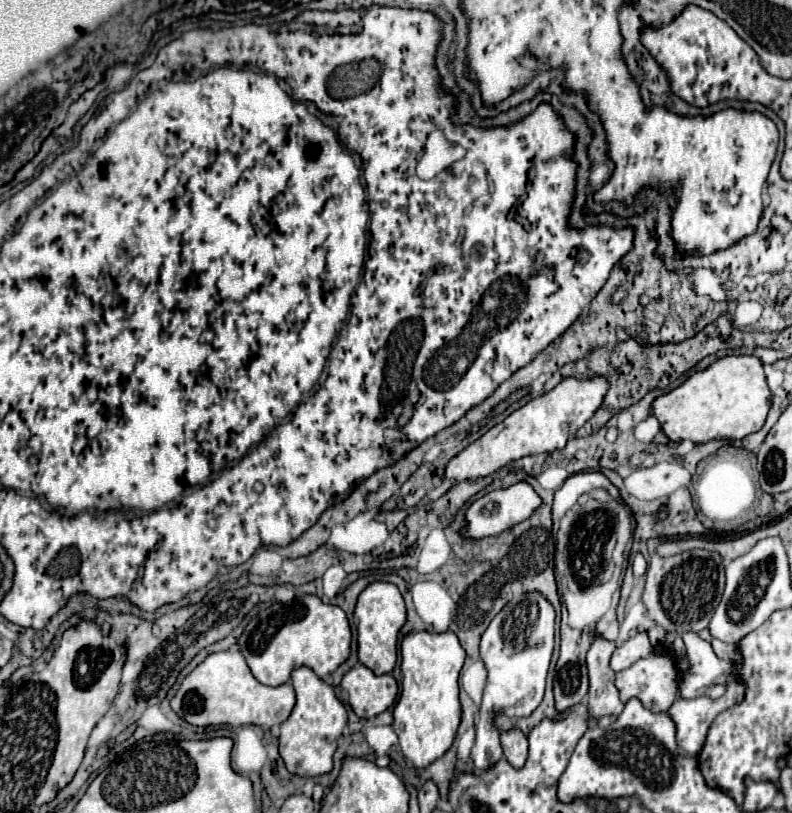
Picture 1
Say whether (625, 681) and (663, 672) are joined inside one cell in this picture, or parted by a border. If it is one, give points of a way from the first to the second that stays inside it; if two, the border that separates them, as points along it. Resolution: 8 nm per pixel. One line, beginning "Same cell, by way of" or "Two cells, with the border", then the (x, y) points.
Same cell, by way of (643, 664)

